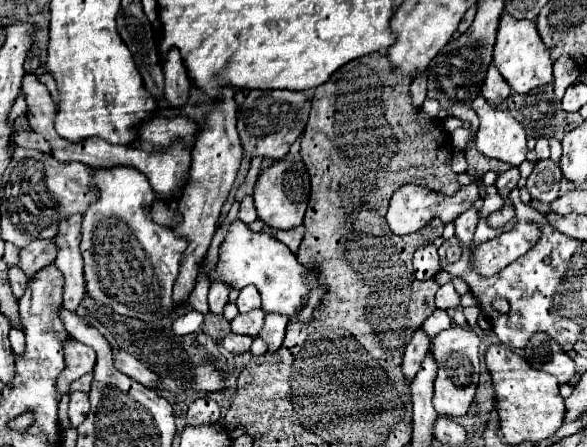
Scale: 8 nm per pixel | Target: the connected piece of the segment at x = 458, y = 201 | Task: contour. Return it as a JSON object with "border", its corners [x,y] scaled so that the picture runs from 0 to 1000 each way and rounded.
{"border":[[[807,405],[801,414],[787,414],[773,436],[756,436],[750,427],[733,427],[719,414],[685,414],[664,445],[661,472],[658,472],[658,499],[675,526],[698,526],[712,512],[719,512],[736,490],[750,490],[756,503],[770,499],[784,477],[790,477],[811,445],[818,441],[818,405]]]}

